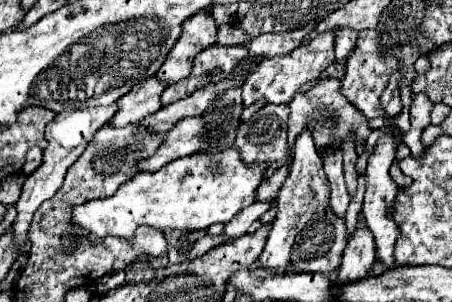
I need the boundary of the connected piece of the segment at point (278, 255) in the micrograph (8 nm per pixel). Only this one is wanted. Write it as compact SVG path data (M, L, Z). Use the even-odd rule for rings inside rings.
M305 130L301 136L297 136L295 140L295 158L293 158L293 166L291 172L285 180L285 184L279 190L277 196L277 216L273 222L273 230L269 232L265 250L259 254L257 264L261 264L261 268L271 270L271 272L287 272L289 268L289 250L295 242L295 236L303 230L303 226L307 224L307 220L313 216L315 210L323 210L329 206L329 194L331 190L327 188L327 178L323 172L323 164L321 158L315 150L311 132Z

